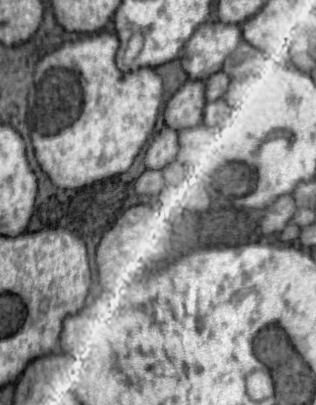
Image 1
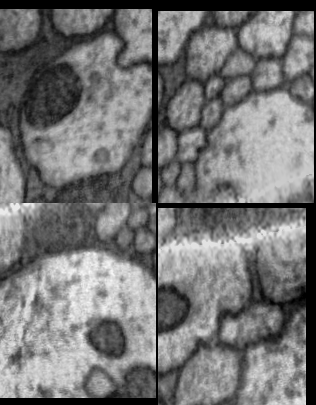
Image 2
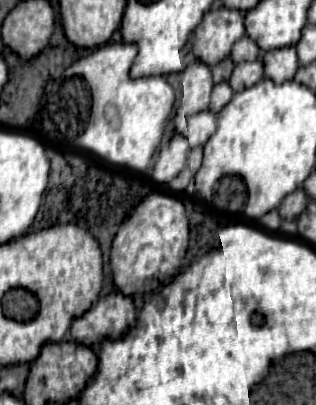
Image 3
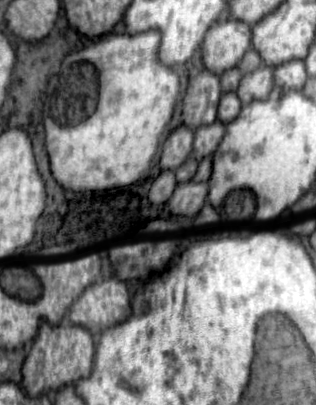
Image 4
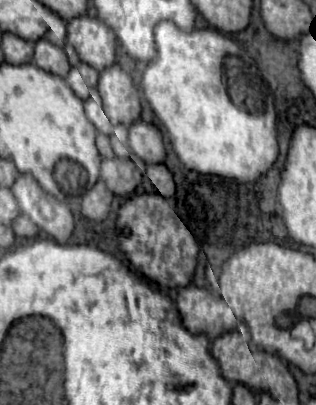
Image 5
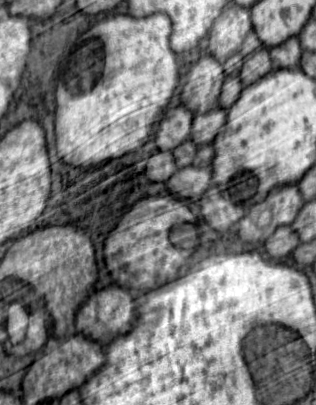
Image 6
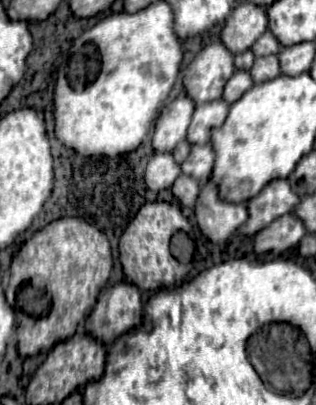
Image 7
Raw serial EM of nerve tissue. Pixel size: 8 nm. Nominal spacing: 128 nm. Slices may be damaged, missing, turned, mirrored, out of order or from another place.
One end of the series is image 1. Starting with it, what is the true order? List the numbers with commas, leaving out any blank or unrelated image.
1, 2, 3, 4, 5, 6, 7

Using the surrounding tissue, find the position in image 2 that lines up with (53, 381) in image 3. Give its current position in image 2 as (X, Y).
(204, 383)

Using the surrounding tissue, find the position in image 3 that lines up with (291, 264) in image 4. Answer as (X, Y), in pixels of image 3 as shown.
(297, 254)

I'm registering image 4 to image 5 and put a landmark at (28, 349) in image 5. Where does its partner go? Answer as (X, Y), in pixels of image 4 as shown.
(284, 343)

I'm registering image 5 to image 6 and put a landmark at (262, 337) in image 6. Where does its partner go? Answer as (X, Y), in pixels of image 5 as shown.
(45, 328)

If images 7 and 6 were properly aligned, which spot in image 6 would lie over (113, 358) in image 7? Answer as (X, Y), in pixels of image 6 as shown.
(115, 356)

